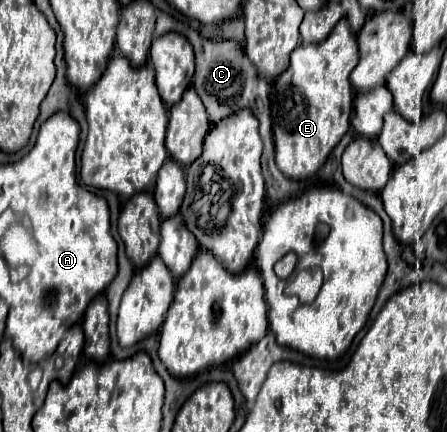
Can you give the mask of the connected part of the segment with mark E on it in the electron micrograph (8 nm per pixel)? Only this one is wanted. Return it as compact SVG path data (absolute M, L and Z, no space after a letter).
M346 17L336 23L334 31L320 43L300 43L292 55L288 69L274 81L274 89L270 93L272 99L272 133L276 143L276 165L290 179L306 179L312 177L326 161L330 151L342 139L342 135L350 127L354 87L350 83L350 71L358 63L358 41Z

